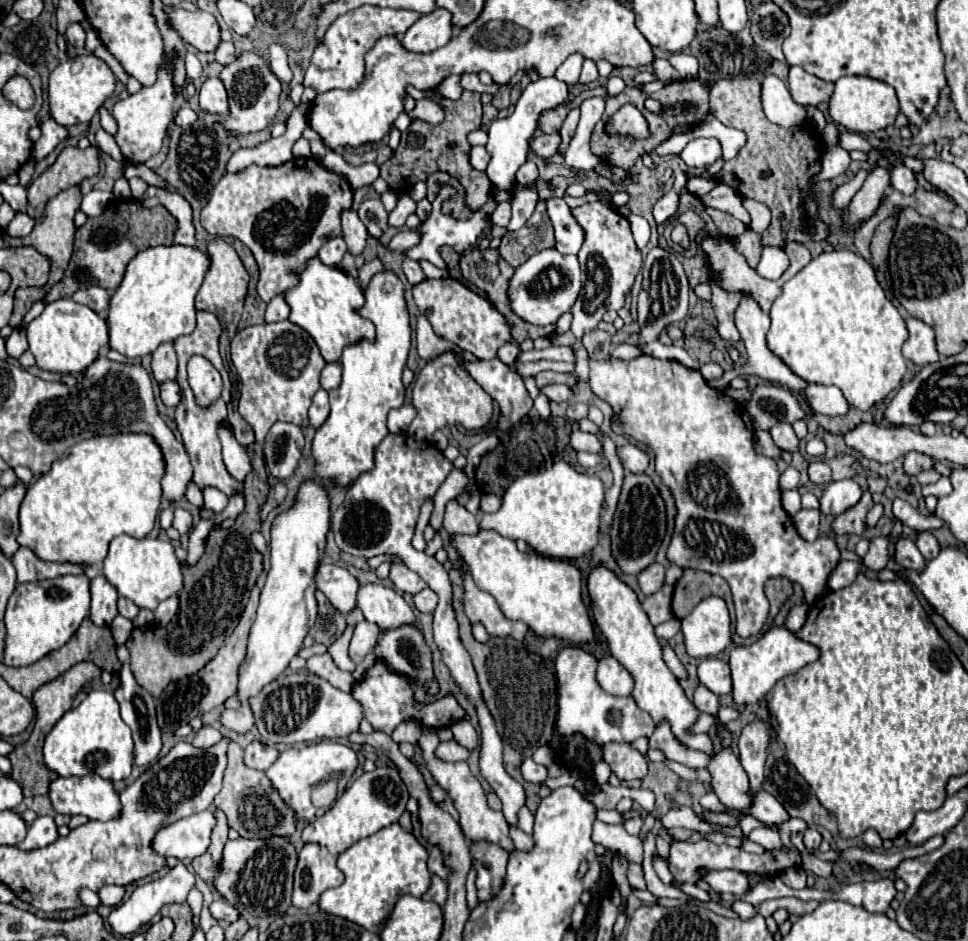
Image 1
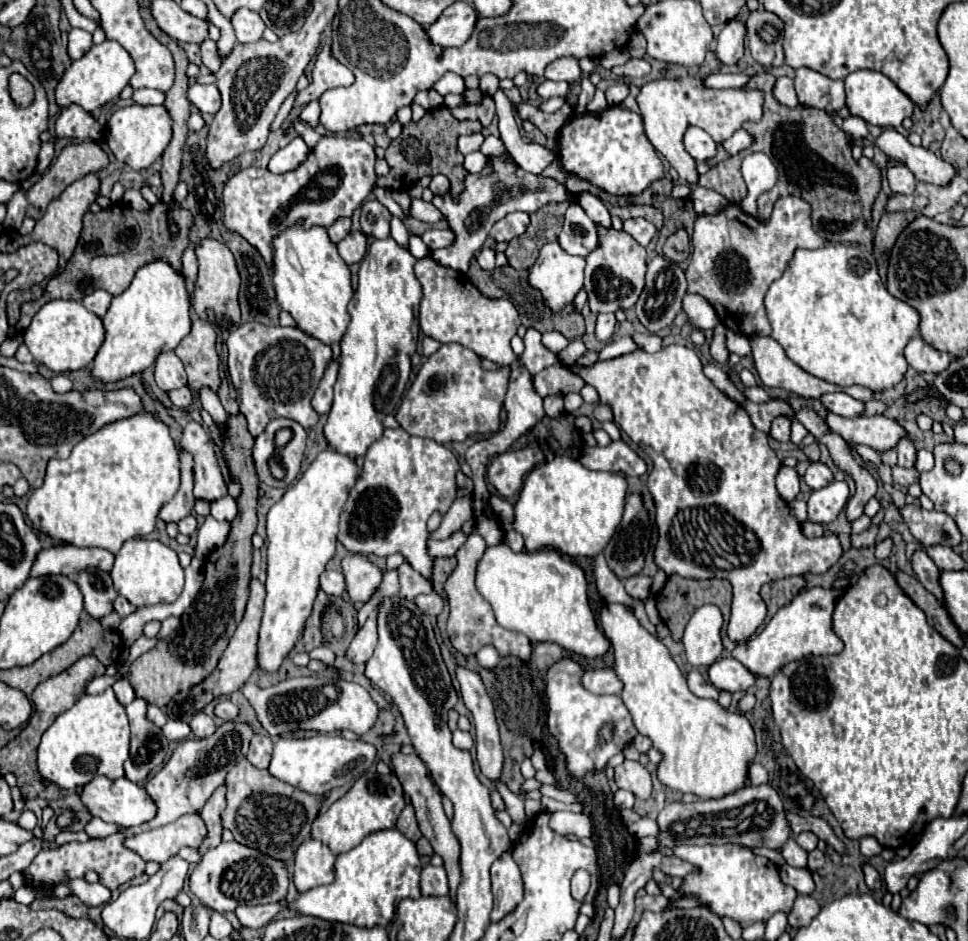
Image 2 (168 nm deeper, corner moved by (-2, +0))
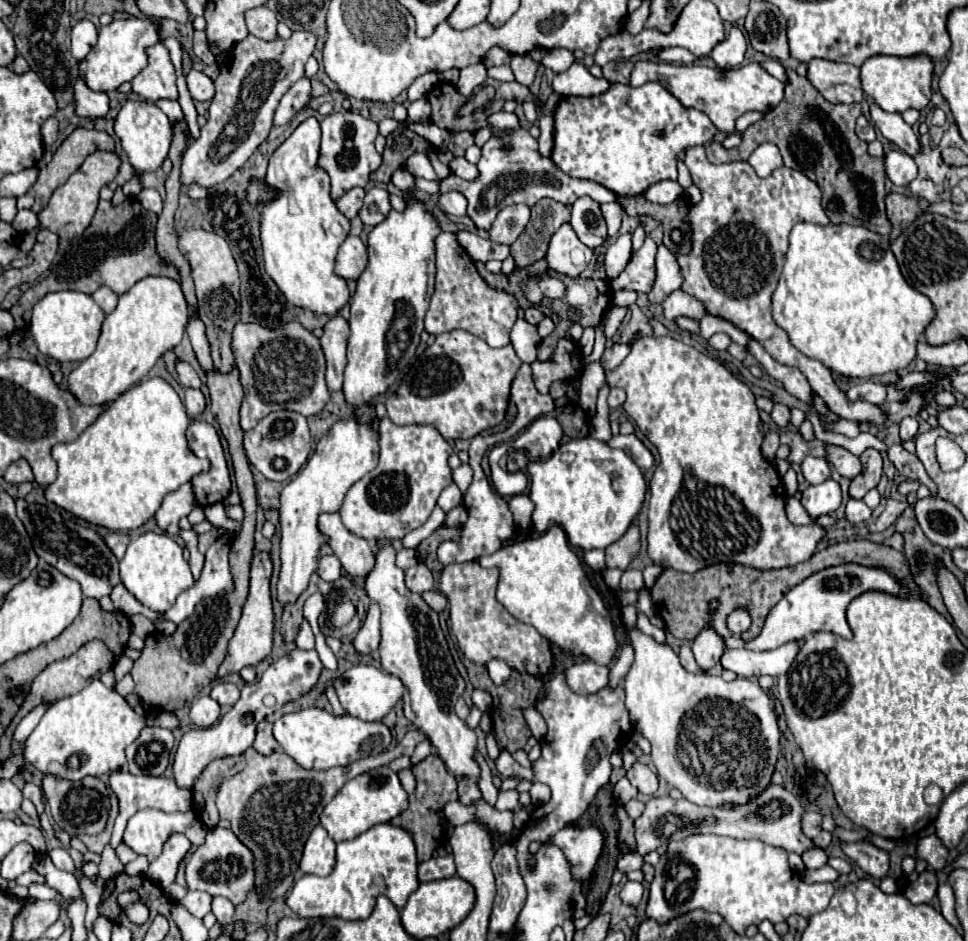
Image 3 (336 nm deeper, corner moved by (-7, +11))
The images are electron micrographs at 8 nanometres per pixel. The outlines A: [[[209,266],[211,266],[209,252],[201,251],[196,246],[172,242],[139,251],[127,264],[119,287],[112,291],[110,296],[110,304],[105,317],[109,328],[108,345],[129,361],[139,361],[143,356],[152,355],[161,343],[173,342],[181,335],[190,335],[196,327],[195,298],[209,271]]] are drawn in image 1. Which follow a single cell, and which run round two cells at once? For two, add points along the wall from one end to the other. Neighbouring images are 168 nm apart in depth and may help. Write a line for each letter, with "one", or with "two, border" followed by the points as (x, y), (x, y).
A: one

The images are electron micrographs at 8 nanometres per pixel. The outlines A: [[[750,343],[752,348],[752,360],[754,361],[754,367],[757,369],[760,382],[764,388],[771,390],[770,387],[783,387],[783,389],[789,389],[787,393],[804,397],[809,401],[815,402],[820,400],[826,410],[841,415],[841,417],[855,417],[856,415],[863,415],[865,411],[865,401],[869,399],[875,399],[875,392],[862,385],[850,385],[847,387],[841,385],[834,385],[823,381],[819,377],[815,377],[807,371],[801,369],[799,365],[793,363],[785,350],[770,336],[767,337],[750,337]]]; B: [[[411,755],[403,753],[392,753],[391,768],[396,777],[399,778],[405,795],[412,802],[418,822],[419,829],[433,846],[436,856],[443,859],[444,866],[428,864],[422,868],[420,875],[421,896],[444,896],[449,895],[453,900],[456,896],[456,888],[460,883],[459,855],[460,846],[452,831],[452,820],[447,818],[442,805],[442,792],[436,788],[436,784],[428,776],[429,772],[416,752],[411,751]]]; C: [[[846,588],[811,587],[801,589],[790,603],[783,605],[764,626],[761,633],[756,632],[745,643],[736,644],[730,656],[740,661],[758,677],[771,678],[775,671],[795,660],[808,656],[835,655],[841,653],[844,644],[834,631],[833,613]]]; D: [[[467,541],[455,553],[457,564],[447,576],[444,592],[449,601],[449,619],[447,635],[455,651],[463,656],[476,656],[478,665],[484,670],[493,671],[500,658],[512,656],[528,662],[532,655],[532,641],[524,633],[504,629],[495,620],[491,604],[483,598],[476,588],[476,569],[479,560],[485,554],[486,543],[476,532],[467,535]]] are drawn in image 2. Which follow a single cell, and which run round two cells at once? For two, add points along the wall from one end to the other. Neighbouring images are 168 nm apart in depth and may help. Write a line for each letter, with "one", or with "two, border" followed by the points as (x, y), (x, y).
A: two, border (820, 399), (825, 393), (840, 391), (863, 402)
B: two, border (444, 865), (448, 882), (448, 894)
C: one
D: two, border (476, 655), (483, 646), (489, 645), (496, 651), (499, 658)

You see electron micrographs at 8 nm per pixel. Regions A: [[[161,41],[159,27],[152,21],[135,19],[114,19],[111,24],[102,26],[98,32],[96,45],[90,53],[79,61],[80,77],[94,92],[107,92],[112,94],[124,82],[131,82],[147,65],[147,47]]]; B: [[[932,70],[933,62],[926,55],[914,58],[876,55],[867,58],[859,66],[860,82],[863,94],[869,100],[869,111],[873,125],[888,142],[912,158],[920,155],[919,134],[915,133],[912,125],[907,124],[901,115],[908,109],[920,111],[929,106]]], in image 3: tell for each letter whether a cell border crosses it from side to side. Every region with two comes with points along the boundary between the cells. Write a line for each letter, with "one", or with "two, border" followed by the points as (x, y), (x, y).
A: one
B: two, border (869, 101), (874, 101), (886, 111), (901, 114)

